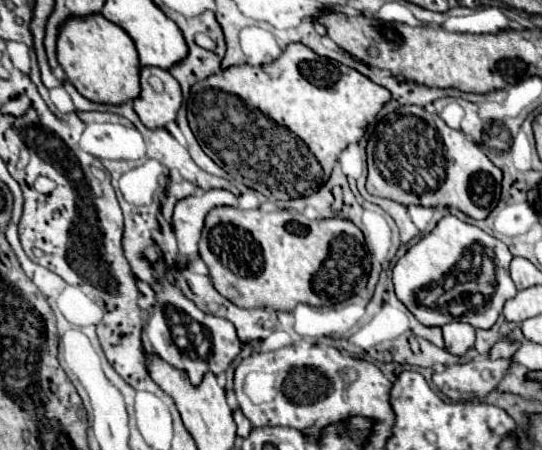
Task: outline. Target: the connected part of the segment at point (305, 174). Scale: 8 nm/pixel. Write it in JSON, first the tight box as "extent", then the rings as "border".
{"extent":[187,43,391,199],"border":[[[291,43],[283,55],[269,63],[269,65],[257,65],[257,67],[251,67],[251,65],[237,65],[237,67],[229,67],[227,71],[221,71],[205,81],[197,81],[197,85],[191,87],[191,97],[187,101],[187,119],[189,119],[189,125],[191,125],[191,131],[195,135],[195,139],[199,141],[201,149],[217,161],[217,165],[221,165],[221,169],[225,169],[235,181],[259,191],[261,195],[265,195],[267,199],[295,199],[295,197],[305,197],[305,195],[311,195],[315,193],[319,187],[325,185],[325,181],[329,179],[331,175],[331,169],[333,165],[337,163],[337,157],[339,153],[349,145],[349,143],[357,143],[361,141],[361,137],[365,135],[365,129],[373,123],[375,115],[379,113],[381,105],[385,105],[389,99],[391,99],[391,93],[373,83],[369,77],[361,75],[359,71],[339,63],[339,61],[333,61],[333,59],[327,59],[327,57],[321,57],[317,53],[313,53],[309,47],[305,47],[303,43]]]}

